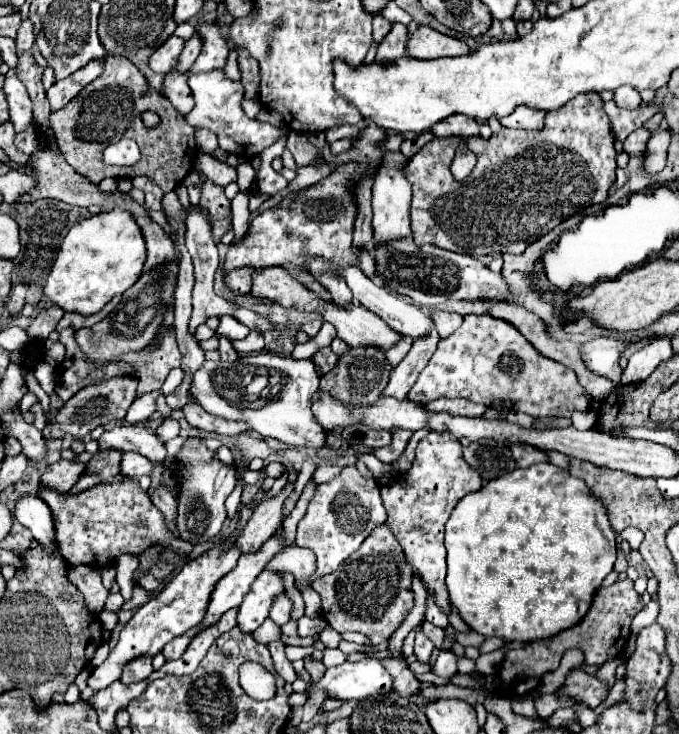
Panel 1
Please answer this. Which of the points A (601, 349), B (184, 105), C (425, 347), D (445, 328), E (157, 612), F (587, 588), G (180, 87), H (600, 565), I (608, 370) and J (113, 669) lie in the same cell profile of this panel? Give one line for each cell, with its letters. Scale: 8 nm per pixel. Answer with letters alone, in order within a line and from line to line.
A I
B G
C
D
E J
F H

